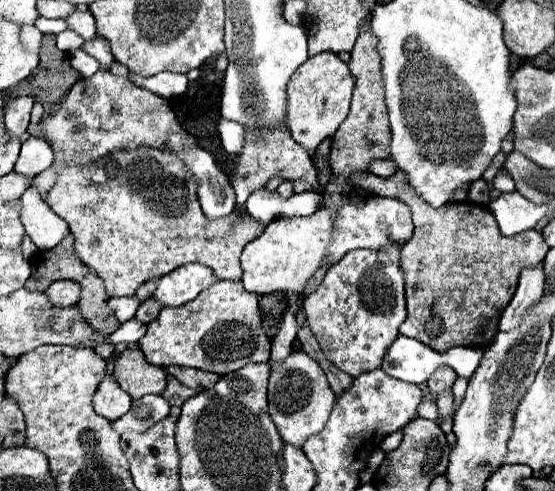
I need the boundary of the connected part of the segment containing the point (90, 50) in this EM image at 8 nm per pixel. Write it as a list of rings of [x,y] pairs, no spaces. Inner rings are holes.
[[[96,35],[94,39],[86,41],[86,43],[82,45],[82,49],[84,49],[88,55],[92,55],[94,59],[98,59],[98,63],[100,63],[102,69],[108,69],[108,65],[114,61],[114,57],[112,57],[112,53],[110,53],[110,43],[108,43],[102,35]]]

